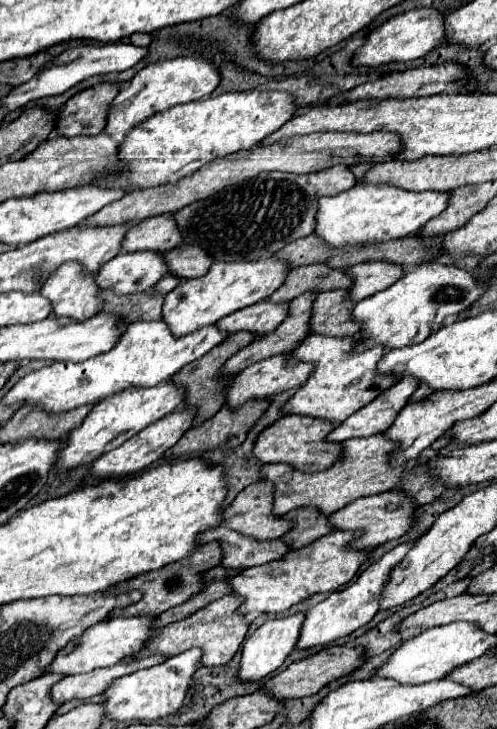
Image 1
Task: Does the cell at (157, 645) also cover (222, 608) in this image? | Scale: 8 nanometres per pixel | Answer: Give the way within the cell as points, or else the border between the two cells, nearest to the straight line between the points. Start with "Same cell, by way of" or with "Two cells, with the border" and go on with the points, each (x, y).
Same cell, by way of (184, 624)

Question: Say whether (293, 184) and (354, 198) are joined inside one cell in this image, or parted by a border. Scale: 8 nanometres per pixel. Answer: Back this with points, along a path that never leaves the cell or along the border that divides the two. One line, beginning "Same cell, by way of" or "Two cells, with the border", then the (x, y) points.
Two cells, with the border (314, 234), (319, 199), (326, 196), (339, 195), (339, 193), (344, 193), (345, 191), (348, 191), (349, 189), (355, 187), (355, 185), (357, 184)

